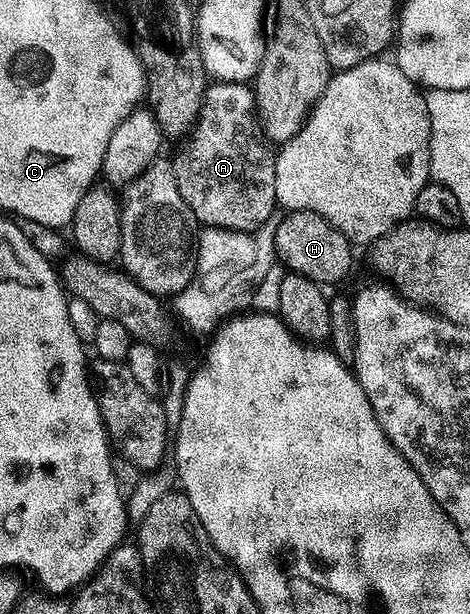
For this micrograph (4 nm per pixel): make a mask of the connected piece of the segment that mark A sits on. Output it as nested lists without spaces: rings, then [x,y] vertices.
[[[214,81],[207,86],[206,98],[202,101],[202,108],[198,114],[198,122],[194,124],[194,130],[188,137],[190,144],[186,147],[186,152],[183,153],[182,159],[175,158],[173,160],[174,172],[176,173],[176,185],[180,185],[180,195],[184,197],[184,201],[188,201],[188,205],[192,209],[195,220],[203,228],[207,227],[222,227],[224,230],[257,232],[259,228],[269,221],[270,217],[275,214],[278,207],[278,198],[276,197],[276,158],[275,152],[268,146],[267,140],[260,134],[258,126],[258,117],[254,109],[254,96],[251,88],[246,83],[223,83]]]

